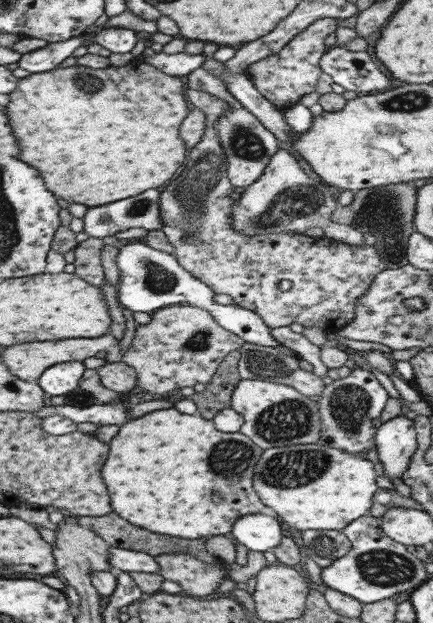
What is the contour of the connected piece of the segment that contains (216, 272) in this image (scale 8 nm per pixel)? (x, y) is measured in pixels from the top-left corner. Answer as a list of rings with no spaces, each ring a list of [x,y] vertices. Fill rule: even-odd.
[[[189,88],[186,92],[194,108],[203,110],[207,115],[208,124],[204,139],[190,150],[188,163],[163,188],[160,197],[161,216],[165,224],[163,231],[169,242],[175,246],[177,260],[193,276],[208,284],[216,294],[227,294],[235,300],[236,305],[259,313],[271,328],[291,326],[293,322],[297,322],[307,328],[317,326],[323,331],[330,331],[331,335],[338,333],[347,324],[351,324],[357,298],[369,288],[373,278],[381,270],[385,270],[385,264],[380,262],[377,250],[373,245],[349,246],[345,242],[326,239],[324,236],[310,237],[295,231],[247,235],[235,229],[233,204],[238,199],[235,193],[237,188],[228,176],[226,151],[223,150],[215,127],[219,118],[229,109],[229,104],[203,90]],[[281,280],[289,280],[291,288],[286,291],[279,290]]]

